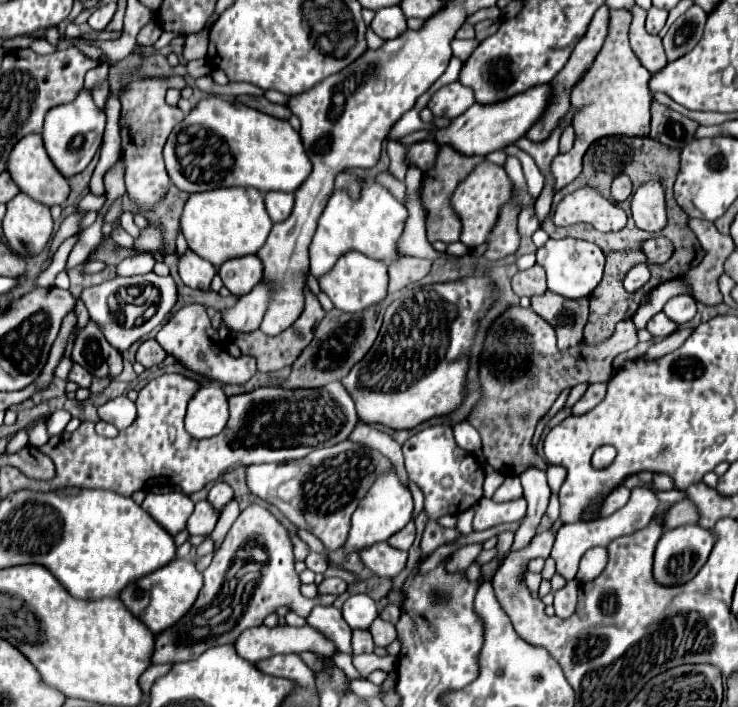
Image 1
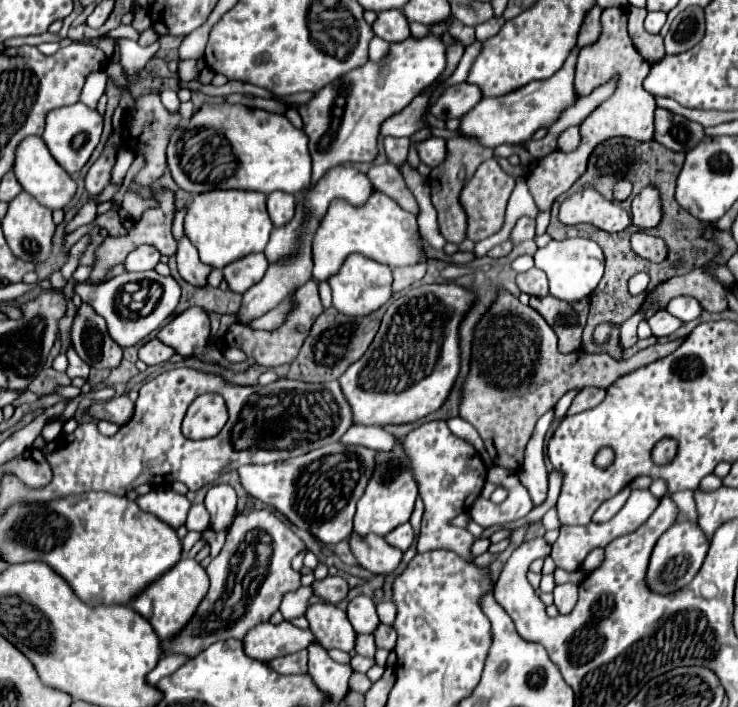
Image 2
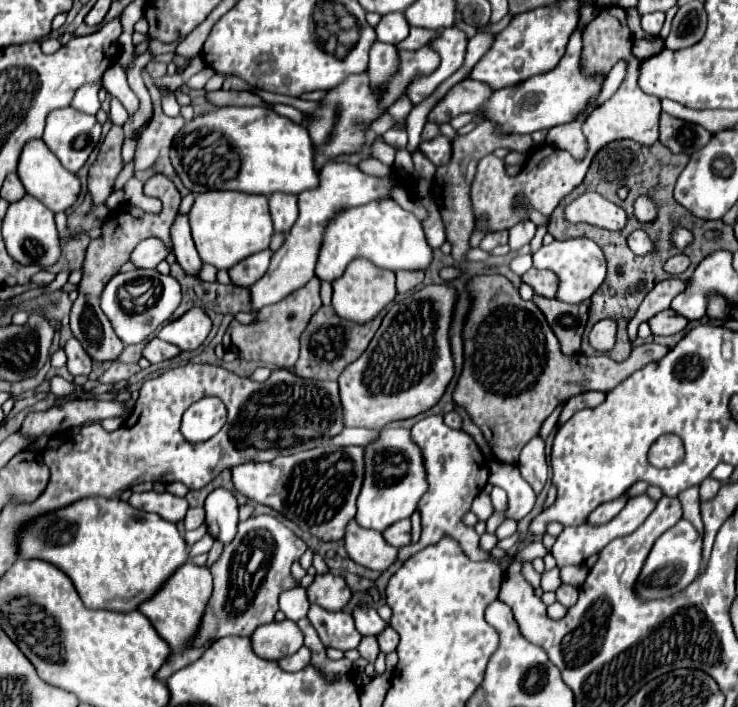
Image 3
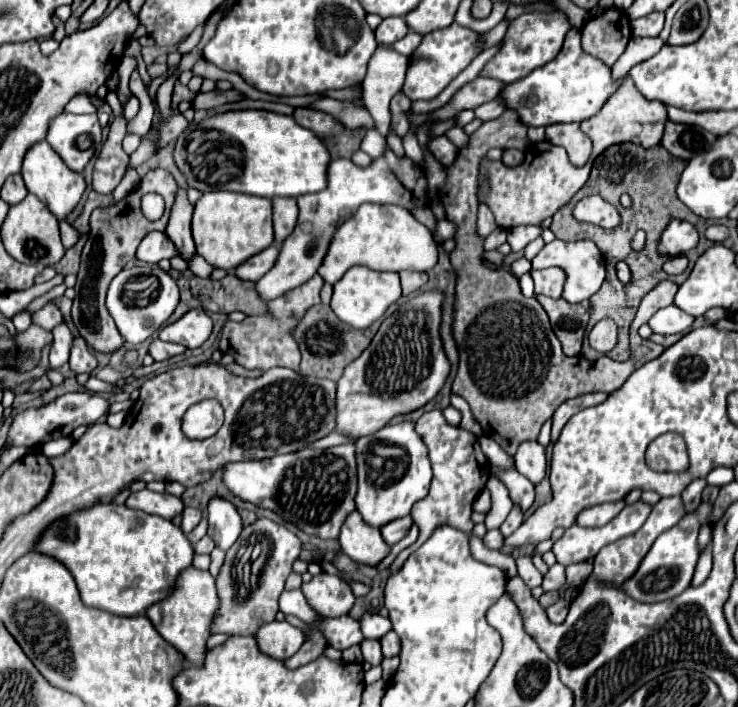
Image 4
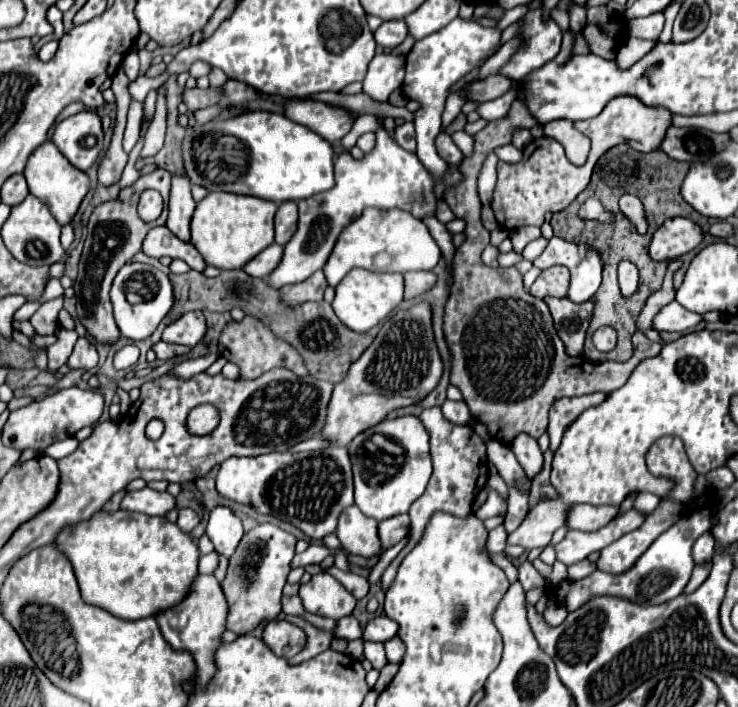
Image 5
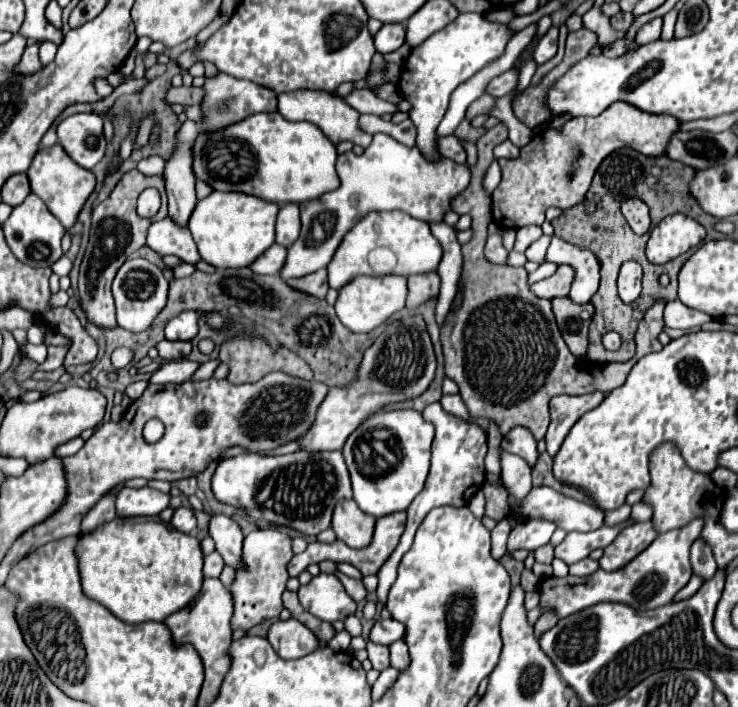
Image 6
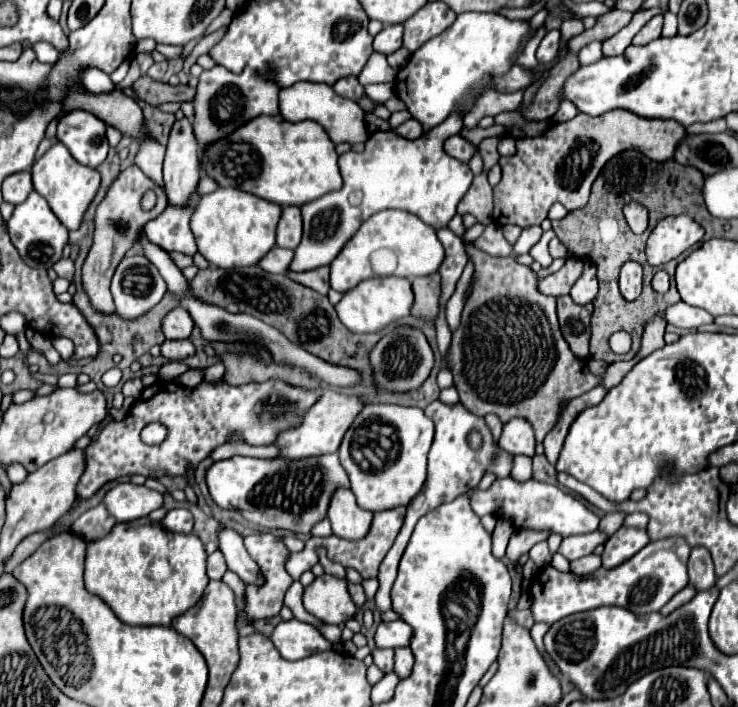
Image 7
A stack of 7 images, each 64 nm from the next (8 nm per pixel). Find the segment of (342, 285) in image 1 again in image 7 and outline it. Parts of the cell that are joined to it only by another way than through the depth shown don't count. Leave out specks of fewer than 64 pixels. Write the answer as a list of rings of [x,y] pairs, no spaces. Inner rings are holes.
[[[386,276],[386,278],[370,278],[360,284],[356,284],[350,292],[342,294],[342,300],[336,304],[336,312],[340,322],[356,334],[368,334],[378,332],[390,322],[408,316],[412,306],[414,294],[410,288],[410,280],[398,278],[398,276]]]

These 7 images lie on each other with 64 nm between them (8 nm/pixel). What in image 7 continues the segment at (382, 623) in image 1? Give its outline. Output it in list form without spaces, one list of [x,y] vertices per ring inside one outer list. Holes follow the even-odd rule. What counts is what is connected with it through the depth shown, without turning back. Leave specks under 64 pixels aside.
[[[396,648],[394,650],[394,672],[400,678],[406,678],[406,676],[410,676],[412,666],[414,666],[414,656],[412,656],[410,648]]]

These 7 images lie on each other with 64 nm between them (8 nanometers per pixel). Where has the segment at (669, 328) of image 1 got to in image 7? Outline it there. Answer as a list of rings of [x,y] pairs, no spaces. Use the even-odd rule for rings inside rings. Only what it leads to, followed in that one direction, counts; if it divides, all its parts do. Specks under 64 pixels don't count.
[[[678,302],[678,304],[670,306],[670,308],[666,308],[664,314],[666,314],[668,324],[684,328],[684,330],[696,330],[702,324],[714,322],[714,318],[706,310],[694,308],[690,304],[686,304],[686,302]]]

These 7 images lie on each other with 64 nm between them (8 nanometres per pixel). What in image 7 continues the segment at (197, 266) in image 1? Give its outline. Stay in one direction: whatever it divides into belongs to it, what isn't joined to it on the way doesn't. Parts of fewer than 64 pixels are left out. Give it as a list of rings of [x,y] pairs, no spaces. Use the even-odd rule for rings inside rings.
[[[182,118],[170,132],[164,160],[164,188],[172,206],[190,204],[190,196],[196,192],[196,184],[200,180],[200,164],[196,152],[198,142],[194,138],[192,124],[188,118]]]

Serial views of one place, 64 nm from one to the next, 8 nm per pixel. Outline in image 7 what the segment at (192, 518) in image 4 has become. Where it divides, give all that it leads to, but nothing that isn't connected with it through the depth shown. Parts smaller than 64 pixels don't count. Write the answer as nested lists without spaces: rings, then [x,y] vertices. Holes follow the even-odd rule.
[[[176,508],[176,510],[170,510],[166,514],[166,518],[162,520],[162,526],[172,530],[172,532],[190,534],[192,526],[194,526],[194,518],[192,518],[192,514],[186,508]]]

